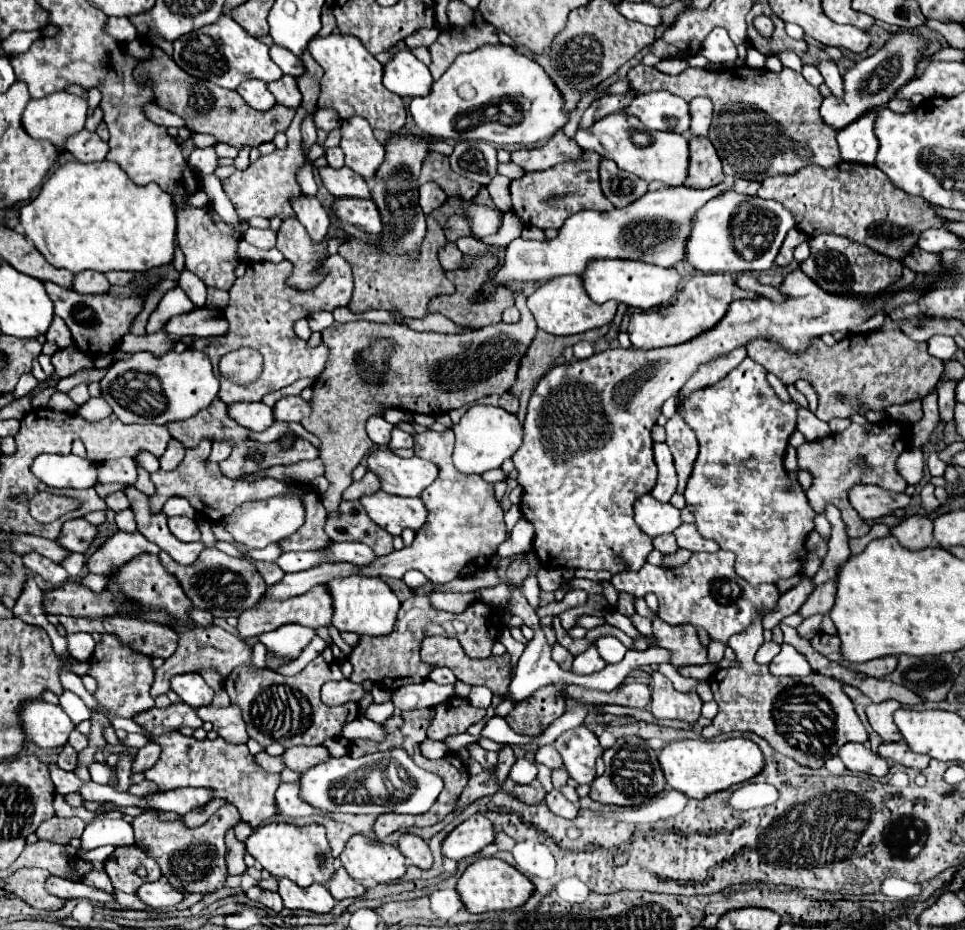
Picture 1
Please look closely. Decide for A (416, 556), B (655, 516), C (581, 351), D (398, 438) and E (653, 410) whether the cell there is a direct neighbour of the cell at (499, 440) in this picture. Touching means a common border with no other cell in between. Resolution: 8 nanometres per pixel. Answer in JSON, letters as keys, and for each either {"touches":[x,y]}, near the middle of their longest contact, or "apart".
{"A":{"touches":[452,459]},"B":"apart","C":"apart","D":"apart","E":{"touches":[522,440]}}

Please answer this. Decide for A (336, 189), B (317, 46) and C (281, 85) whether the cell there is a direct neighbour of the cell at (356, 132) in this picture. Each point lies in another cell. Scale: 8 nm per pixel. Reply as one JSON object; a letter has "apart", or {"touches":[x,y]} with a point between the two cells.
{"A":{"touches":[357,173]},"B":{"touches":[362,118]},"C":"apart"}

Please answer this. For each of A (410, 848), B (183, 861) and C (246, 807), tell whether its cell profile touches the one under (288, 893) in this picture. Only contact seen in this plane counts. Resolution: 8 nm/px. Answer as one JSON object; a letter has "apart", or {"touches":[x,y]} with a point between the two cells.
{"A":"apart","B":"apart","C":"apart"}

